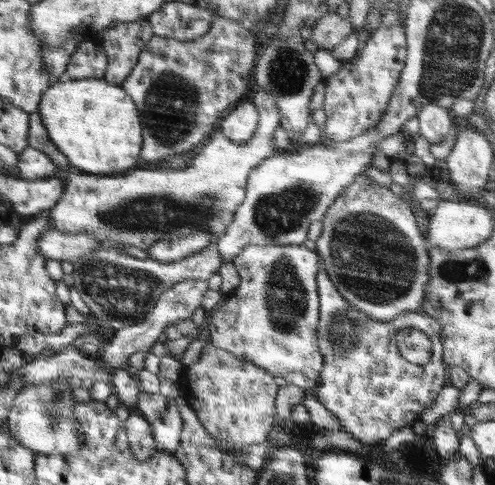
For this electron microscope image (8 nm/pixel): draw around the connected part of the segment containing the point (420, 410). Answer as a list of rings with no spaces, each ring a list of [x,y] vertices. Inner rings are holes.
[[[319,258],[320,274],[317,277],[319,298],[318,318],[318,350],[322,356],[322,373],[317,382],[318,394],[315,396],[339,421],[338,428],[363,444],[382,444],[396,430],[411,427],[415,422],[426,418],[426,410],[437,399],[440,390],[446,384],[447,372],[443,362],[443,344],[440,338],[441,327],[434,318],[424,313],[422,308],[410,313],[402,313],[394,321],[374,321],[366,317],[360,310],[352,307],[350,303],[339,294],[334,283],[324,274],[323,264]],[[406,328],[416,328],[424,332],[431,341],[433,356],[428,365],[414,365],[400,356],[397,348],[396,334]]]

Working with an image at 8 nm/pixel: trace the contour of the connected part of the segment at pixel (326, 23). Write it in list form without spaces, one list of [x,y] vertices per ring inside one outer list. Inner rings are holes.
[[[328,12],[319,21],[312,23],[311,37],[307,41],[312,49],[332,49],[348,35],[354,33],[349,16],[340,17],[338,13]]]

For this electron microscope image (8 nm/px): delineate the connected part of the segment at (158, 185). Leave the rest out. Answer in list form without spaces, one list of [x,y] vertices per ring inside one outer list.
[[[264,92],[256,93],[252,103],[257,108],[259,121],[250,140],[234,142],[226,138],[218,129],[204,142],[203,151],[197,154],[185,168],[159,170],[132,169],[124,174],[95,175],[82,174],[80,169],[73,169],[70,161],[56,148],[49,139],[46,127],[39,112],[29,115],[29,146],[47,154],[57,166],[57,173],[66,174],[66,189],[49,210],[53,228],[65,233],[76,234],[80,231],[90,233],[96,240],[104,242],[114,240],[147,250],[158,241],[184,238],[197,232],[207,232],[213,238],[224,236],[234,218],[238,206],[243,204],[249,172],[262,161],[278,155],[281,150],[274,146],[274,132],[282,124],[281,114],[273,98]]]

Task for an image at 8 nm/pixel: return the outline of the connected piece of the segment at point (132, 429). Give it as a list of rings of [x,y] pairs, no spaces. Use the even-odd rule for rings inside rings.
[[[132,410],[123,424],[130,450],[141,461],[150,458],[154,453],[158,452],[152,428],[146,421],[144,415]]]

